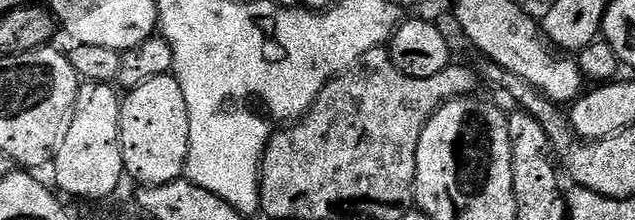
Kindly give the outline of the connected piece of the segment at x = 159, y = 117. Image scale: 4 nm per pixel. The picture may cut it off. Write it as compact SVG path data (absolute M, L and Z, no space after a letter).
M174 75L130 89L119 105L123 170L139 186L161 186L184 175L189 154L189 110Z

